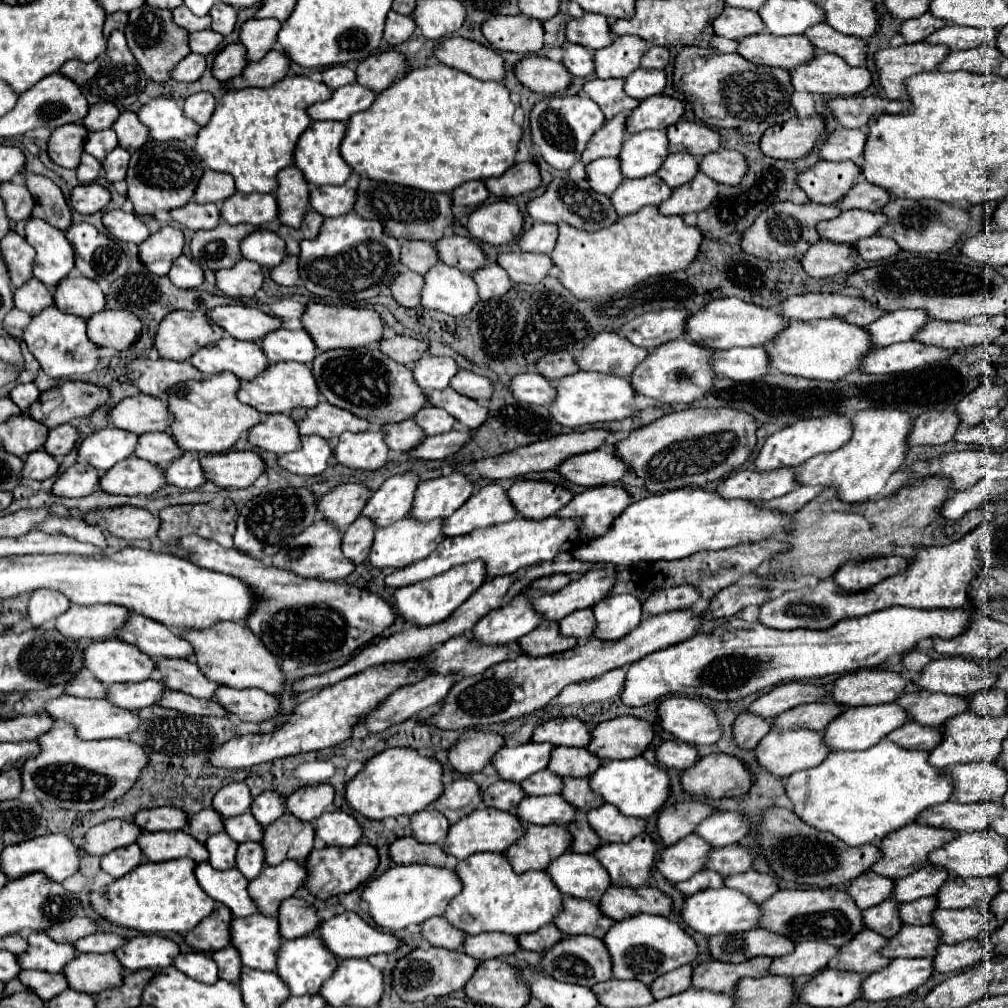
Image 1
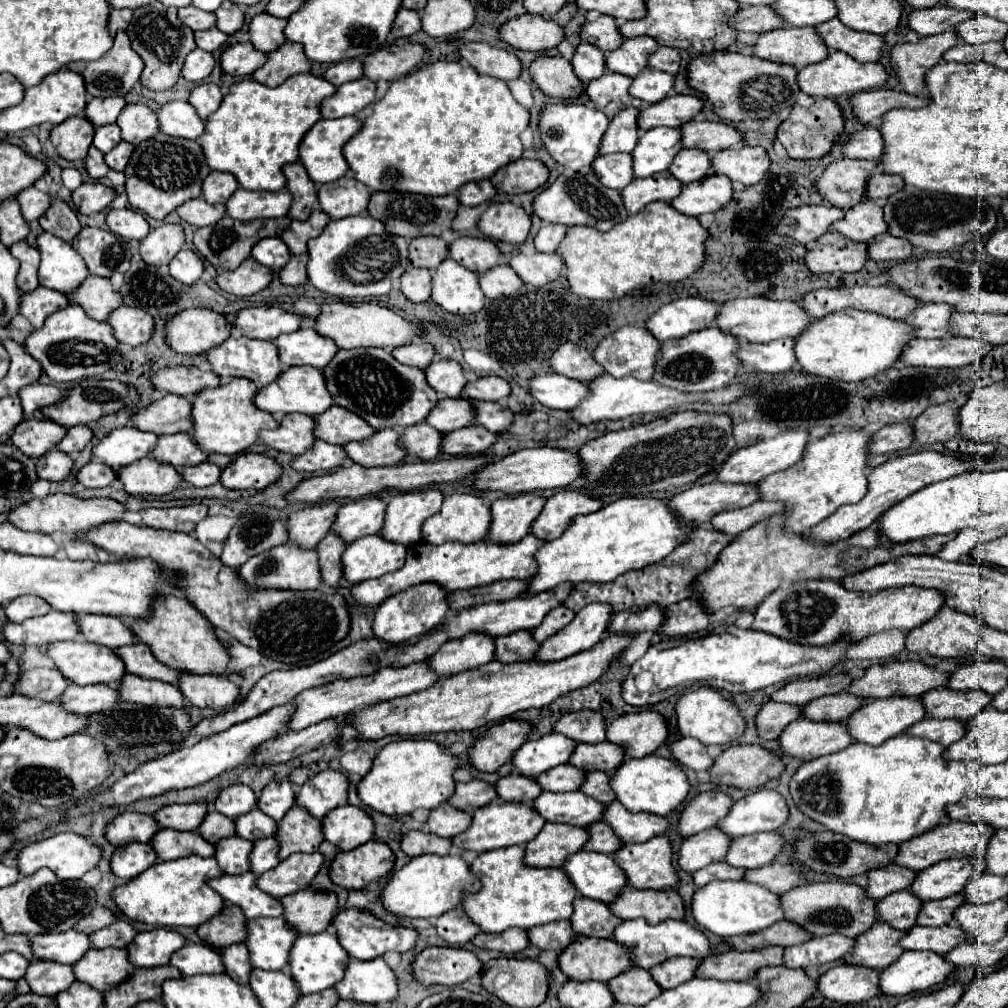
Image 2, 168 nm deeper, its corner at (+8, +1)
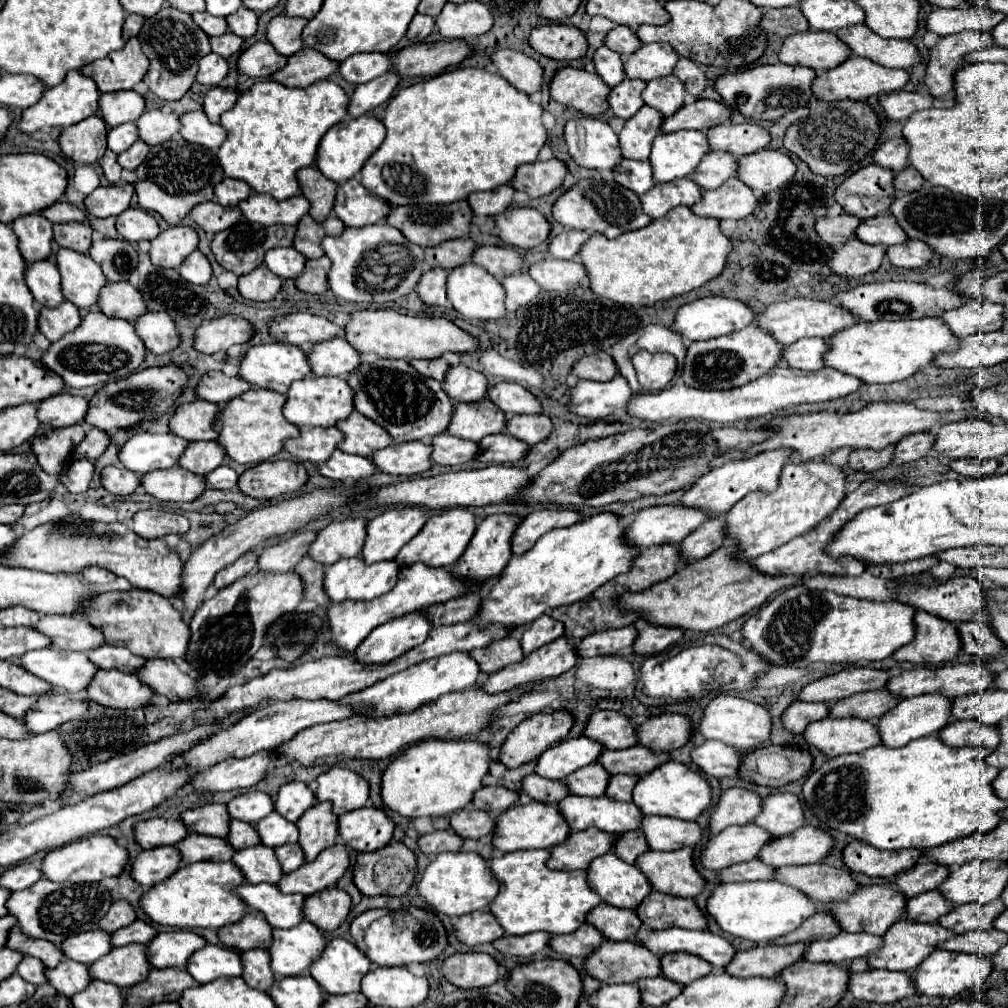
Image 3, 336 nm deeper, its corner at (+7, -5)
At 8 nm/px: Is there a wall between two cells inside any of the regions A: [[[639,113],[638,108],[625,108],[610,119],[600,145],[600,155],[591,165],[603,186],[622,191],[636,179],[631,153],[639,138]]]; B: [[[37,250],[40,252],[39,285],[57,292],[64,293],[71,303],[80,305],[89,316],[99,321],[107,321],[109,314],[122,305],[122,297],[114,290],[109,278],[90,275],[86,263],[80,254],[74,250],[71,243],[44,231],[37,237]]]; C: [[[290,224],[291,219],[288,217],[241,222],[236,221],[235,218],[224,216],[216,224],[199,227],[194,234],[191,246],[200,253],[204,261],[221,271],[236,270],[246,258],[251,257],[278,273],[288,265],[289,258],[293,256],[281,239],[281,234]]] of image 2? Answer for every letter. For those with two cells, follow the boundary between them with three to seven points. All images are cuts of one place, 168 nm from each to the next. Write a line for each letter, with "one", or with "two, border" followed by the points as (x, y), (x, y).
A: two, border (630, 153), (613, 152), (600, 155)
B: two, border (89, 275), (78, 287), (66, 294)
C: two, border (280, 237), (263, 237), (251, 248), (251, 256)

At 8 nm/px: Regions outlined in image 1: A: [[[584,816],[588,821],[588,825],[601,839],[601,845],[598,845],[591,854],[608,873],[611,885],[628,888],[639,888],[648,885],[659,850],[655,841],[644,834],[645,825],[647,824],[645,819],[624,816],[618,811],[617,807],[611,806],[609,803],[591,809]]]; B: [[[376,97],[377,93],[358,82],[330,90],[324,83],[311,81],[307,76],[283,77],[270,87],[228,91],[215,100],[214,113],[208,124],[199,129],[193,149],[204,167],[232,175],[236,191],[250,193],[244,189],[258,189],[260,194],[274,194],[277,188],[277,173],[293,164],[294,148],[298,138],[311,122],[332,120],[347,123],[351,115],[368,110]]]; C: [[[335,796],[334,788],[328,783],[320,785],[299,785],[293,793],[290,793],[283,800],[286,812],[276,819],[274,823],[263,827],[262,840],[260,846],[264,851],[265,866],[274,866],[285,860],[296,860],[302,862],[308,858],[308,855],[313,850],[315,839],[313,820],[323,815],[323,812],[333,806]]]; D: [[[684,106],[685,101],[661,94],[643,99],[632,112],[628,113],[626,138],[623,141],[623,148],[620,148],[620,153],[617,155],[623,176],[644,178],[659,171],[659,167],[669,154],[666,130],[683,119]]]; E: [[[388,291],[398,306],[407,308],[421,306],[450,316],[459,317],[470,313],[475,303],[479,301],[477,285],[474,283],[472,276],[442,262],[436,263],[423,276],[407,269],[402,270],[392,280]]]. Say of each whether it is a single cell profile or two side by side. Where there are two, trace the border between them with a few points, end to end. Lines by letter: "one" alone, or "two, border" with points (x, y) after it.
A: two, border (643, 833), (637, 834), (625, 842), (601, 843)
B: two, border (331, 90), (326, 100), (315, 102), (306, 110), (311, 121)
C: two, border (286, 812), (299, 818), (311, 823)
D: two, border (665, 131), (663, 129), (646, 129), (626, 134)
E: two, border (423, 275), (423, 284), (418, 293), (420, 305)

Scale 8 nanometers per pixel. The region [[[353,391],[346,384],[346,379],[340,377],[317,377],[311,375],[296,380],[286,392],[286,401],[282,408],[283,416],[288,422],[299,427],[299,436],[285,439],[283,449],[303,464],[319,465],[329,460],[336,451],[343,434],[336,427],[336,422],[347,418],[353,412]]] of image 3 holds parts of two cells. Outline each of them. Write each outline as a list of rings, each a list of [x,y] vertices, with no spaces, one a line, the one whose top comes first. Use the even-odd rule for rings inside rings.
[[[314,375],[296,380],[289,386],[282,408],[284,418],[298,427],[336,427],[336,422],[344,420],[353,411],[353,391],[350,391],[346,379]]]
[[[302,426],[299,430],[299,436],[284,440],[283,449],[305,465],[325,463],[343,439],[337,427]]]

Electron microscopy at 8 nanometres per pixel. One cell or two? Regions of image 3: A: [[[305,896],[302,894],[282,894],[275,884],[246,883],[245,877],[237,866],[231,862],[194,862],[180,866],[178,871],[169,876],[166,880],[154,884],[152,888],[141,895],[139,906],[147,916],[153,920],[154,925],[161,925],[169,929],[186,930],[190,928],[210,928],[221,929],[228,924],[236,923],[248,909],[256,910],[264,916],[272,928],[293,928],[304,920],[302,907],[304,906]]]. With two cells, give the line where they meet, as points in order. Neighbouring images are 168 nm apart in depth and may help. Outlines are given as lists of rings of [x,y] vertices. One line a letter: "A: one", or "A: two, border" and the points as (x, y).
A: two, border (245, 883), (240, 883), (231, 892), (248, 908)

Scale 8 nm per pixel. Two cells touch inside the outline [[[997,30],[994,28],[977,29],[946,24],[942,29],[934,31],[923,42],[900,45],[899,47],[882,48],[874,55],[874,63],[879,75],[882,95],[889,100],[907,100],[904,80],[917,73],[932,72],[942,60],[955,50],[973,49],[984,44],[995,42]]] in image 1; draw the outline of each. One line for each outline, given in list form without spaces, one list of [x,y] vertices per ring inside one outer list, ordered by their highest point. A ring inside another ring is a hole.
[[[946,24],[923,39],[923,42],[933,46],[946,46],[951,51],[966,50],[995,42],[996,33],[997,30],[994,28],[980,30]]]
[[[924,42],[882,48],[874,55],[882,95],[889,100],[907,100],[904,80],[917,73],[932,72],[950,54],[946,46]]]

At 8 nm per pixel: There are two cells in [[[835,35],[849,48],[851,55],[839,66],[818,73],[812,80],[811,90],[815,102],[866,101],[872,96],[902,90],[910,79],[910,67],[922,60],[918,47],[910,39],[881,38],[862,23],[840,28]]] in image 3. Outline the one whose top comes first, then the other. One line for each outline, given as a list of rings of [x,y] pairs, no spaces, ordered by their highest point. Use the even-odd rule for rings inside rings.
[[[862,23],[840,28],[835,35],[849,48],[851,55],[872,60],[884,68],[909,70],[922,60],[918,47],[910,39],[881,38]]]
[[[850,55],[839,66],[816,75],[812,80],[812,97],[815,102],[866,101],[872,96],[902,90],[908,84],[909,75],[908,69],[884,68],[879,64],[872,63],[872,60]]]

